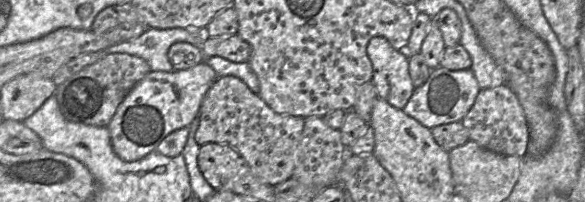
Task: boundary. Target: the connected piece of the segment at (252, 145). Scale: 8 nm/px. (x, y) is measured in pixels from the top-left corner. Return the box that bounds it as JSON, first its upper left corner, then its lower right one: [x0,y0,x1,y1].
[196,76,305,186]

